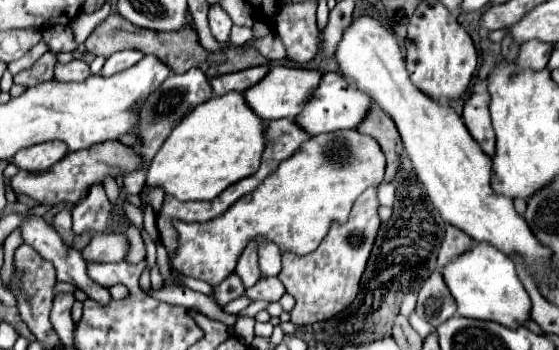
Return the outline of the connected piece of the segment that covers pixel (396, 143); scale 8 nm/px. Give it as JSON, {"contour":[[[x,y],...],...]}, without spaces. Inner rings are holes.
{"contour":[[[372,103],[372,109],[368,113],[368,117],[364,119],[364,123],[360,123],[358,127],[360,133],[366,133],[366,135],[372,135],[384,155],[386,155],[386,177],[384,181],[386,183],[392,183],[394,177],[398,175],[400,167],[402,167],[402,155],[404,155],[404,147],[402,147],[402,139],[392,123],[392,119],[388,119],[388,115],[384,111],[378,109],[378,105]]]}

